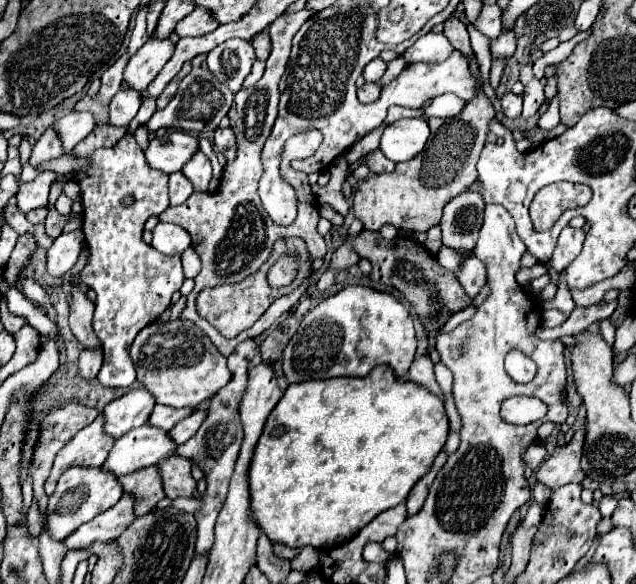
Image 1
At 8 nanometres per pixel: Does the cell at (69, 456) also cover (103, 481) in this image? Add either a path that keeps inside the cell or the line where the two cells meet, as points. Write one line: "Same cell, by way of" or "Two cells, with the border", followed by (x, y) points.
Two cells, with the border (50, 497), (53, 495), (53, 492), (55, 491), (59, 478), (69, 468), (75, 466), (89, 468), (101, 467)

